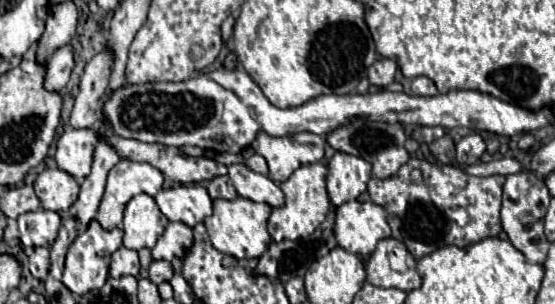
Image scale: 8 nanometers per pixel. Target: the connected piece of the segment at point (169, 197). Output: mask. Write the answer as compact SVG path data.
M178 185L172 189L162 189L154 201L168 221L180 221L188 227L194 227L212 213L212 199L202 185Z

